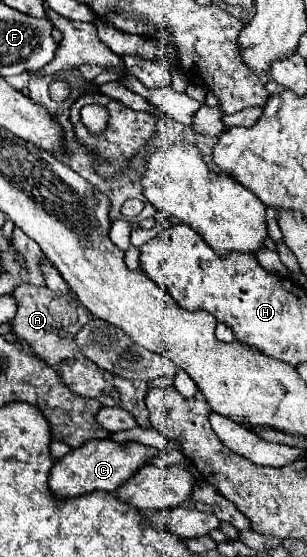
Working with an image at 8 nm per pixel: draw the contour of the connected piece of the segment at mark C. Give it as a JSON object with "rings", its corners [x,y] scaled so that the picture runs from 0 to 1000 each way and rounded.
{"rings":[[[303,788],[283,792],[277,799],[238,806],[218,813],[205,824],[192,824],[160,856],[160,874],[186,896],[218,896],[218,892],[251,892],[277,889],[296,882],[381,882],[446,842],[479,835],[498,820],[518,817],[518,806],[459,799],[446,792],[407,792],[381,795],[368,788]]]}

